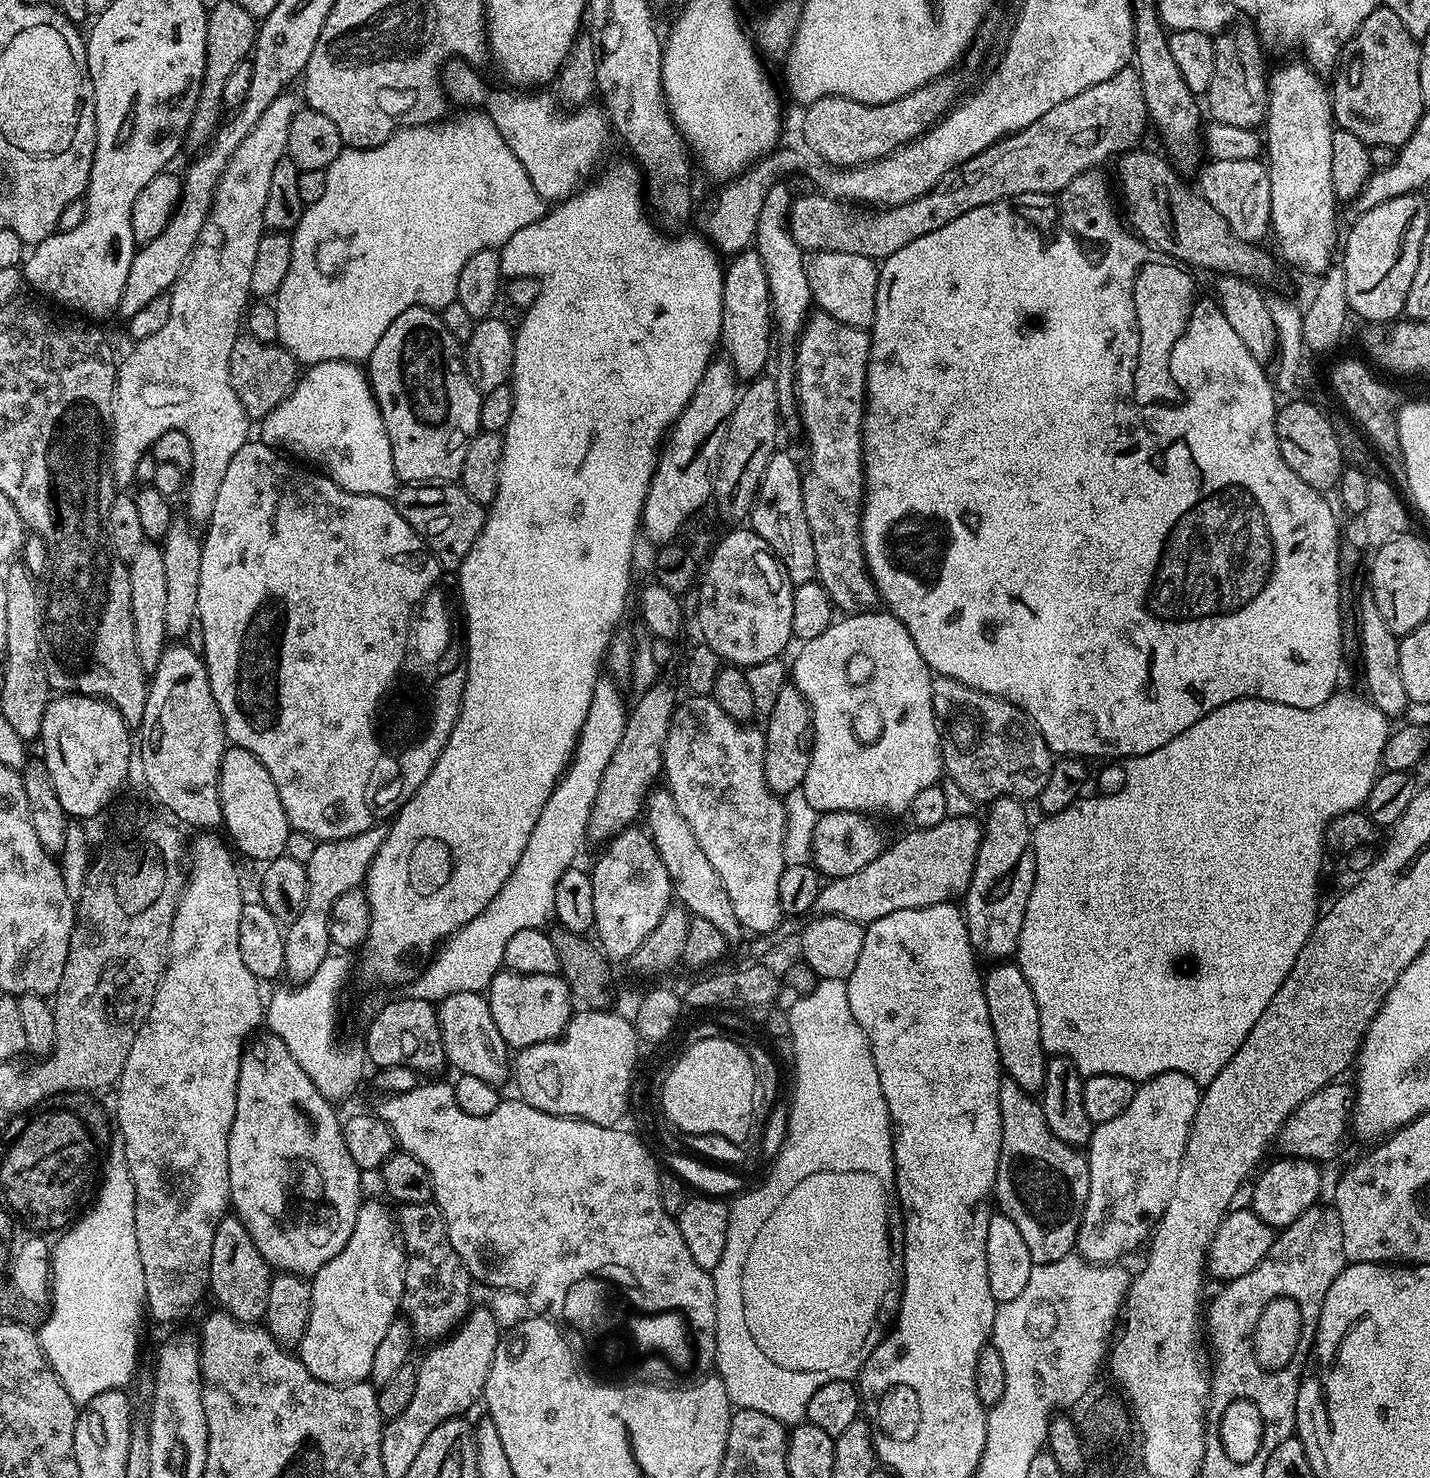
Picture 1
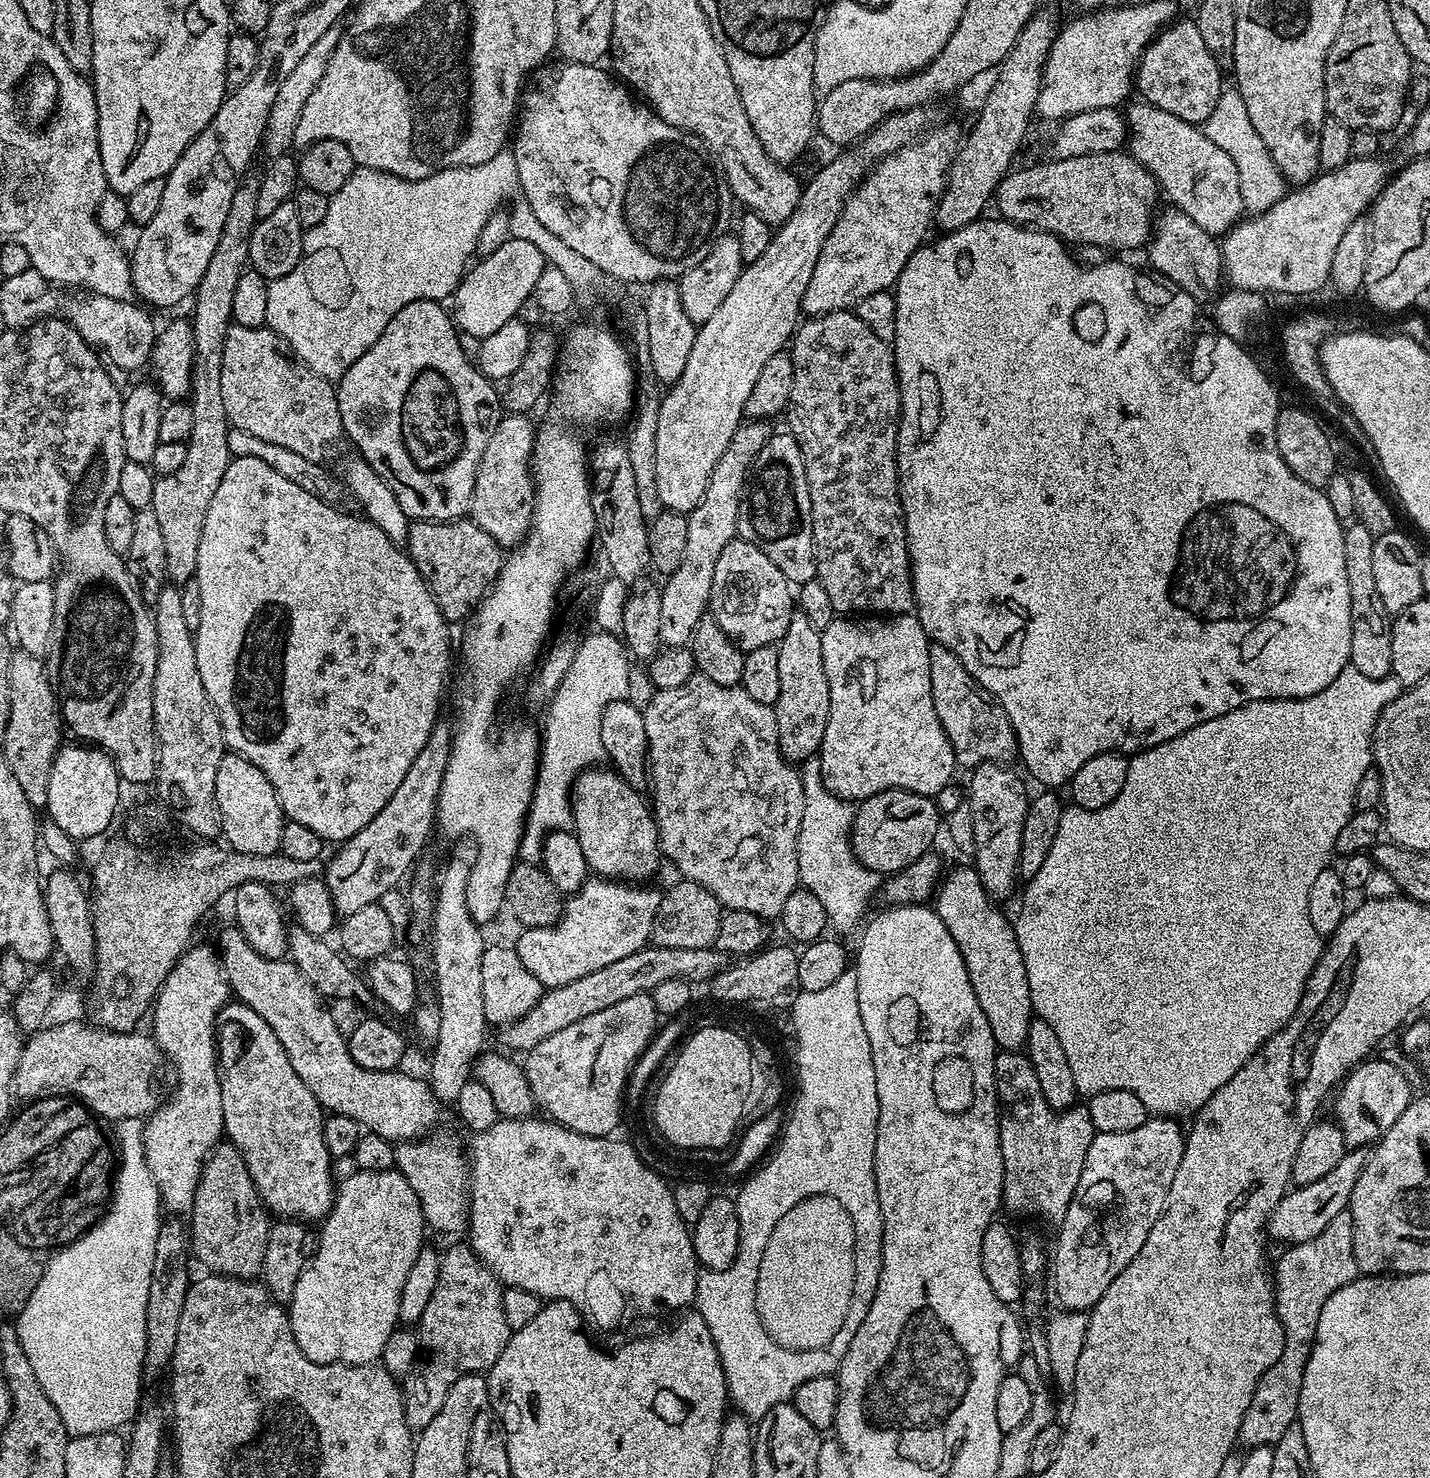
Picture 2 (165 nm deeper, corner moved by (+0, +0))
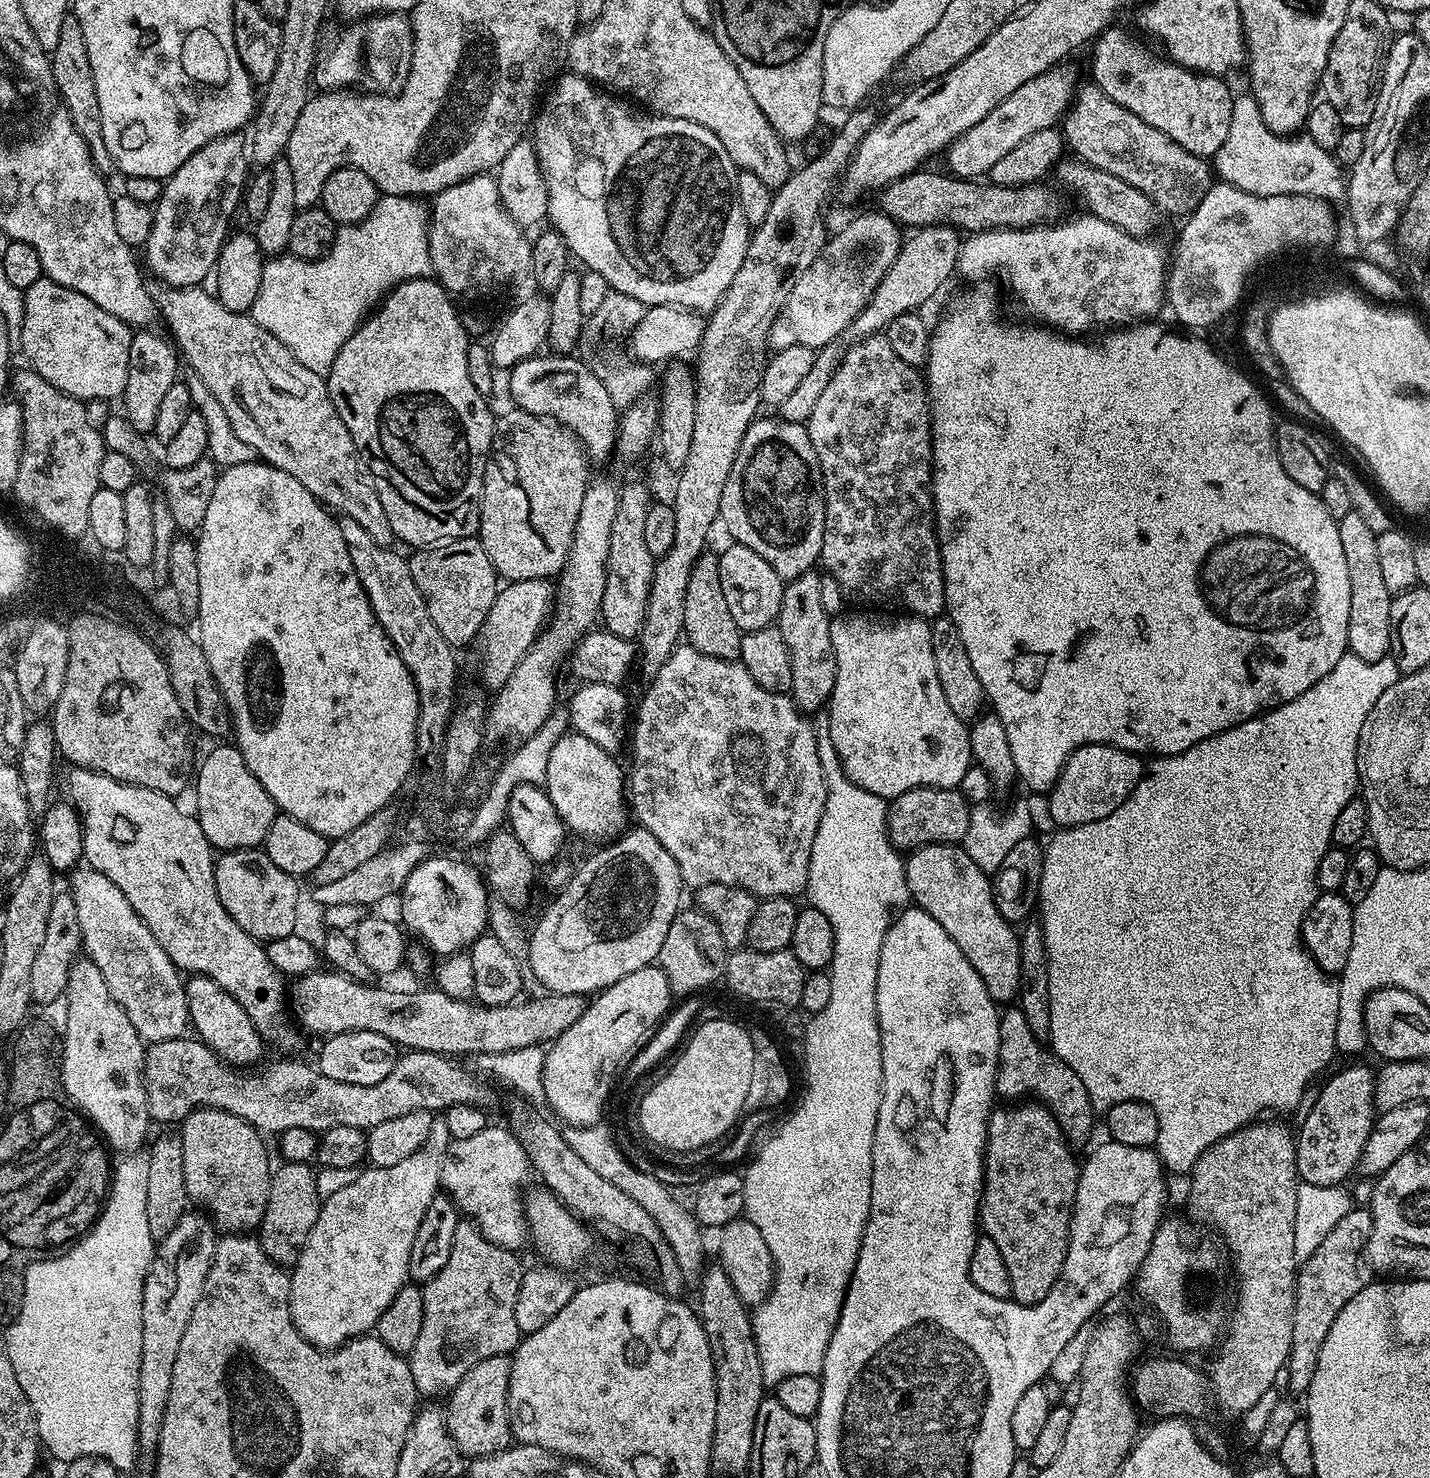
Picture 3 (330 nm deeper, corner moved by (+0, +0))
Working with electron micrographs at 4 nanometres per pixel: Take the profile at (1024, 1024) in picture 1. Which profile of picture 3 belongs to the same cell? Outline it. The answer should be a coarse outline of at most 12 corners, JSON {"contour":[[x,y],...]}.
{"contour":[[963,847],[907,853],[911,903],[954,938],[1000,1006],[1020,937]]}

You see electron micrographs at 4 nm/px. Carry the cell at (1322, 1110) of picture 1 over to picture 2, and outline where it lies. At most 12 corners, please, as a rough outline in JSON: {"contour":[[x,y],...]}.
{"contour":[[1369,1058],[1335,1093],[1345,1149],[1375,1145],[1414,1091],[1388,1060]]}

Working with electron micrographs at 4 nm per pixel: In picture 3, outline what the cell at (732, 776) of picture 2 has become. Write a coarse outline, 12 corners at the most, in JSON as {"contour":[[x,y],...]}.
{"contour":[[677,646],[630,730],[630,812],[695,890],[799,897],[813,721]]}

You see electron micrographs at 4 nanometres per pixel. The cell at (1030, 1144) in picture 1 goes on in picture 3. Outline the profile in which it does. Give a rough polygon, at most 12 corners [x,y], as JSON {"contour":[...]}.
{"contour":[[1000,1012],[996,1094],[1031,1098],[1073,1146],[1097,1113],[1078,1074],[1031,1033]]}

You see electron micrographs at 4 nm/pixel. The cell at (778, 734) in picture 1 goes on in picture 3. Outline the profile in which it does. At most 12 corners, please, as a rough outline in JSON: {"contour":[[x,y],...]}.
{"contour":[[821,573],[787,581],[778,617],[790,695],[819,713],[836,681]]}

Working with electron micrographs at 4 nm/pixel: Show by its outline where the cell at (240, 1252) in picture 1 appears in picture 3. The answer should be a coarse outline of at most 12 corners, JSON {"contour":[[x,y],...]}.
{"contour":[[221,1108],[179,1128],[189,1201],[255,1233],[274,1171],[265,1137]]}

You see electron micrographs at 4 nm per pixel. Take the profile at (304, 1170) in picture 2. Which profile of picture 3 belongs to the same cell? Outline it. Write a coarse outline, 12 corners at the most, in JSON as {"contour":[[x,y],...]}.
{"contour":[[210,978],[183,987],[191,1027],[225,1064],[259,1065],[250,1014]]}

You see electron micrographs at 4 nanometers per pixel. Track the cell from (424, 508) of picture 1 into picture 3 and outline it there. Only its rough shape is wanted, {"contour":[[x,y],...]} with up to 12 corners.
{"contour":[[479,539],[437,542],[408,565],[438,634],[480,635],[498,591]]}

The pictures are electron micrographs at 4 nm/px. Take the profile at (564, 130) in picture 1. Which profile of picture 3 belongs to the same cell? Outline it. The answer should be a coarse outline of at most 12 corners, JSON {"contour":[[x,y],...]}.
{"contour":[[561,75],[547,219],[647,306],[715,312],[752,233],[726,146]]}

